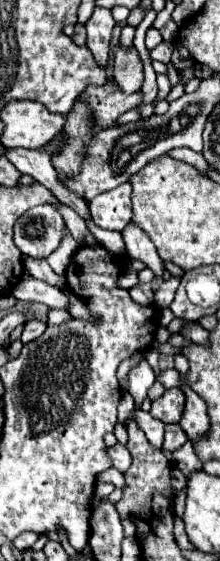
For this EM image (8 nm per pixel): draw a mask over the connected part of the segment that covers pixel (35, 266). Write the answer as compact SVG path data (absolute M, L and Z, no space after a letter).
M27 259L24 262L24 266L29 269L29 273L35 277L35 279L43 279L43 281L47 281L49 285L53 285L53 287L59 287L59 289L67 289L65 287L65 275L57 275L49 265L47 265L47 261L45 259Z

